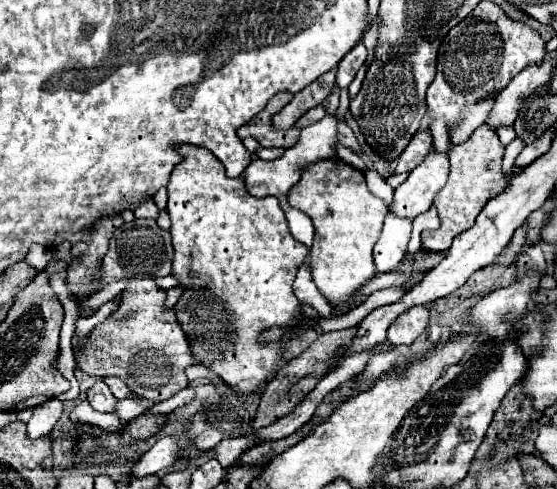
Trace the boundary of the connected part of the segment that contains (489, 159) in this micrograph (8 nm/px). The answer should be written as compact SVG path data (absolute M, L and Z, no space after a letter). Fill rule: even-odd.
M481 125L479 129L475 129L465 143L451 147L449 179L447 179L447 185L435 195L435 203L433 203L439 211L441 227L437 231L433 231L431 237L421 235L425 249L447 251L451 241L457 235L461 235L461 231L465 231L473 225L473 221L477 219L477 213L485 207L485 201L489 201L489 197L493 197L493 195L501 193L501 189L505 189L505 185L511 181L511 177L503 177L503 173L501 173L503 151L505 151L505 147L499 143L497 133L493 129L489 129L487 125Z

